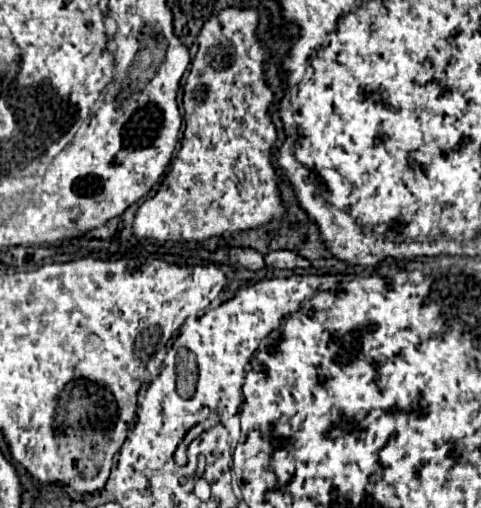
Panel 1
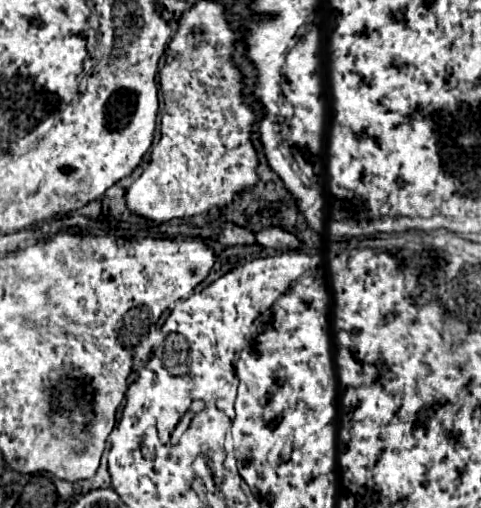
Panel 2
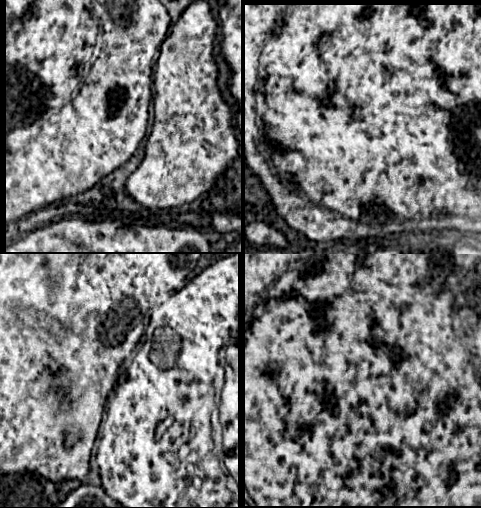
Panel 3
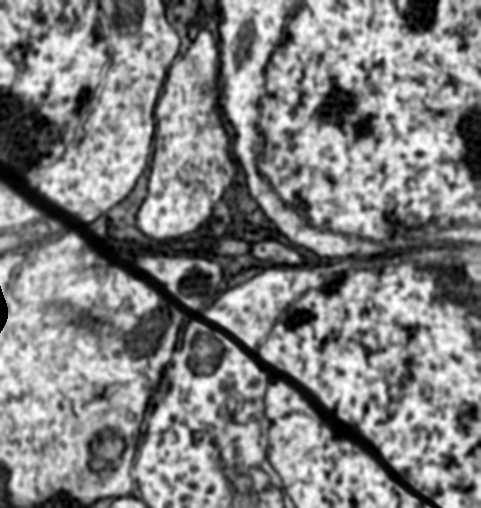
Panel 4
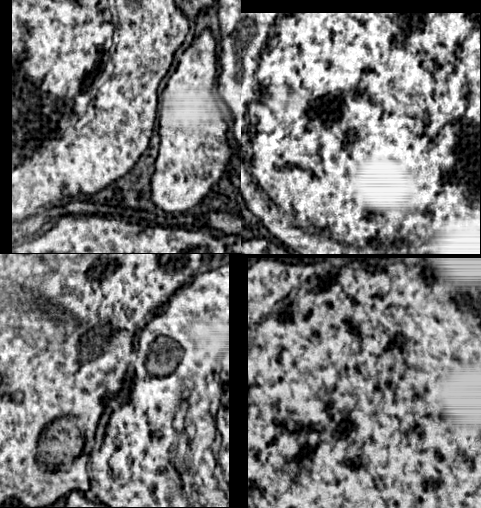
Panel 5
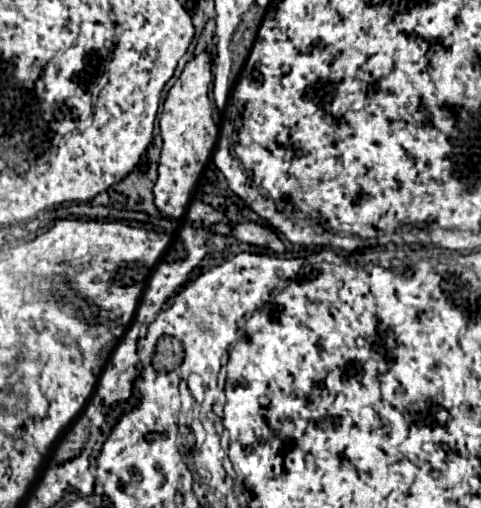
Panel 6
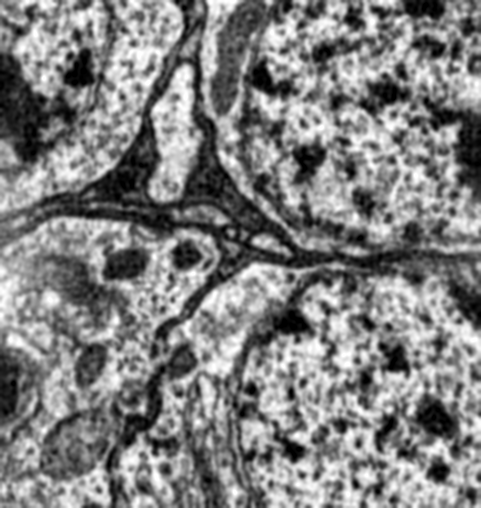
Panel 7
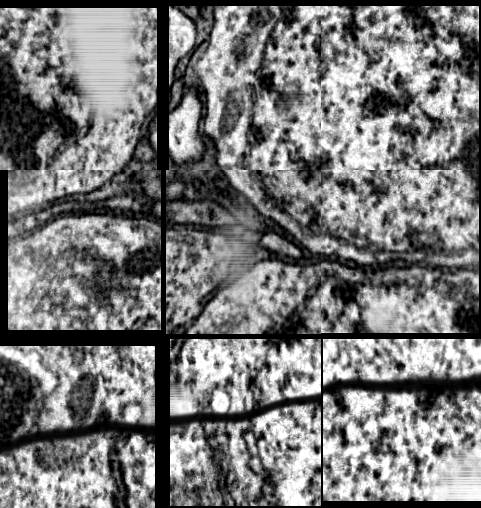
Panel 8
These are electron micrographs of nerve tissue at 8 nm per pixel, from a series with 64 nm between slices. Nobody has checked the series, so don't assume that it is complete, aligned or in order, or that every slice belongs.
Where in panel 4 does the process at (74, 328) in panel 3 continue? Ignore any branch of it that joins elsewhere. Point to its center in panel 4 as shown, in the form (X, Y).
(32, 404)

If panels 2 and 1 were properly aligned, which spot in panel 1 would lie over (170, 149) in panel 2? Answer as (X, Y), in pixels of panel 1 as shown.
(188, 168)

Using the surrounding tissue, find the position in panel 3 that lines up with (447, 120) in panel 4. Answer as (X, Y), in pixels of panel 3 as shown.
(437, 112)

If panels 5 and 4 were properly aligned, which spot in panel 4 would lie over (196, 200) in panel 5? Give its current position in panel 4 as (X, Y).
(192, 222)

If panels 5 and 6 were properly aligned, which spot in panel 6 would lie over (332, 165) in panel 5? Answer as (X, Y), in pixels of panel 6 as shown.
(324, 147)

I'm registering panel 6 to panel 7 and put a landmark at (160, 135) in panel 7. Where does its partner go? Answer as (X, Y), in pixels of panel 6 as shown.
(171, 140)

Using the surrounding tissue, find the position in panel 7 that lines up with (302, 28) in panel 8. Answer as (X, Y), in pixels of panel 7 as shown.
(293, 18)

